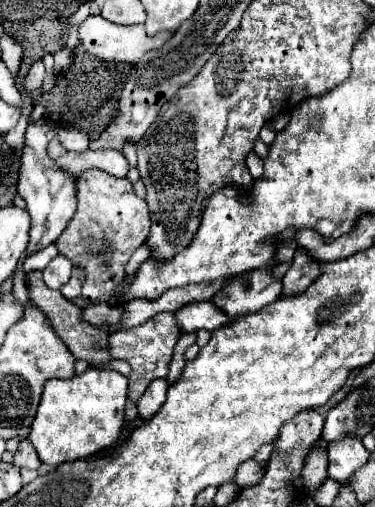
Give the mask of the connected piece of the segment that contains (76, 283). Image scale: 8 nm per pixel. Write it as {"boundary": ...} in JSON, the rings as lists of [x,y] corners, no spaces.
{"boundary":[[[74,267],[70,281],[60,289],[60,293],[62,293],[66,299],[70,299],[70,301],[72,301],[72,299],[78,299],[78,297],[80,297],[82,283],[84,283],[84,271],[80,271],[80,267]]]}

